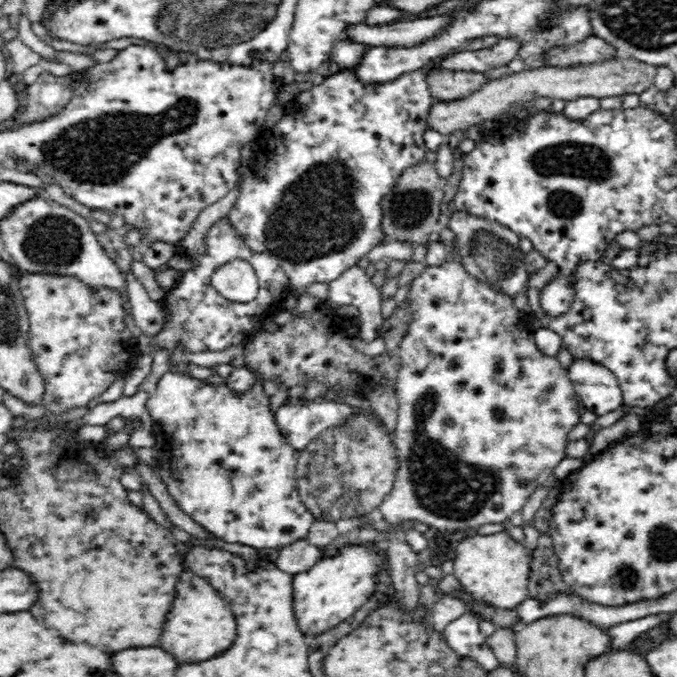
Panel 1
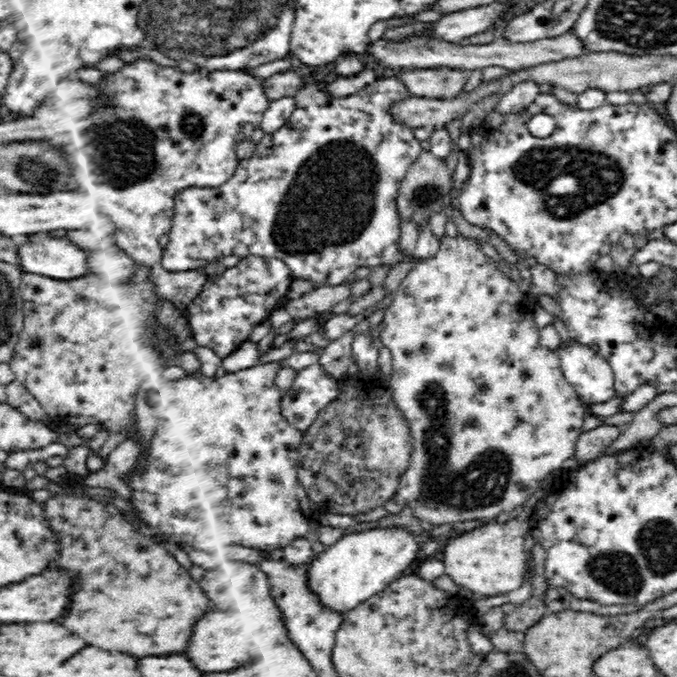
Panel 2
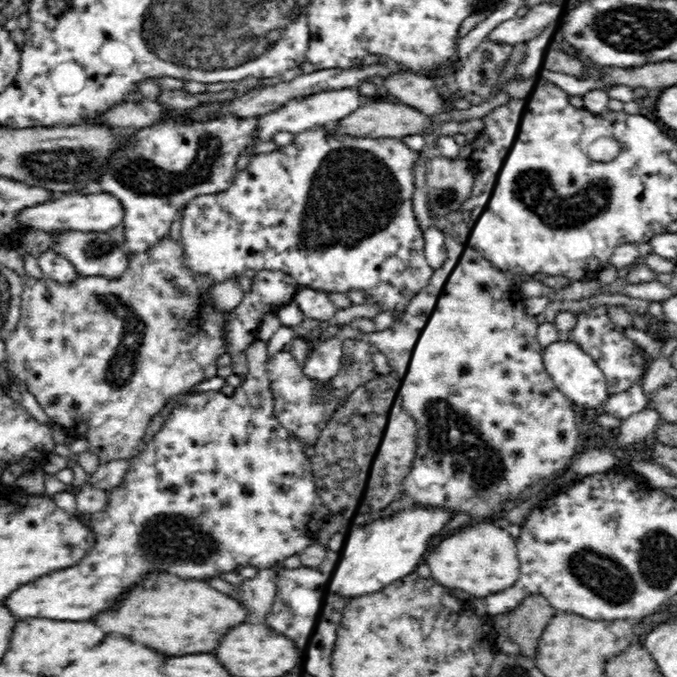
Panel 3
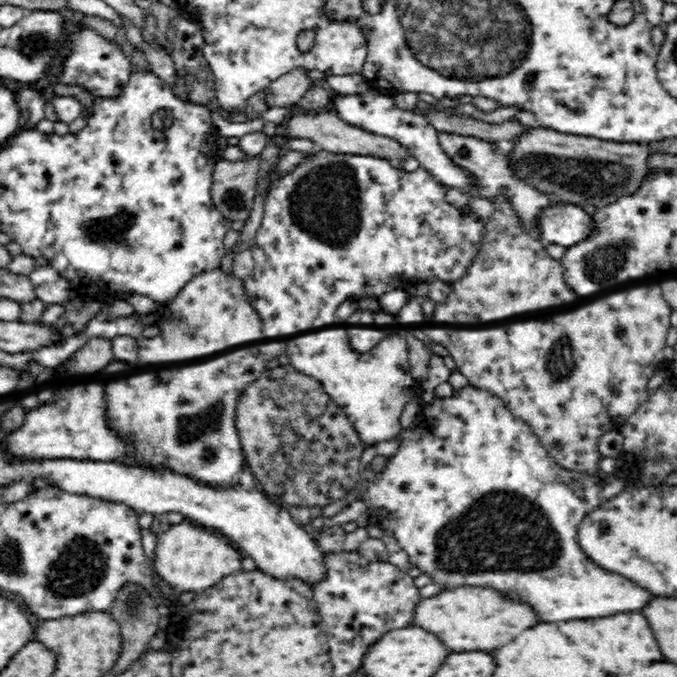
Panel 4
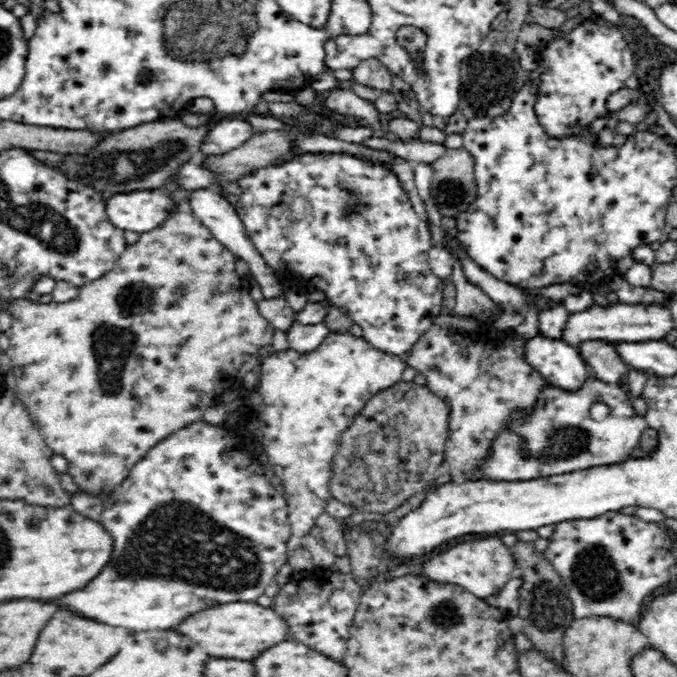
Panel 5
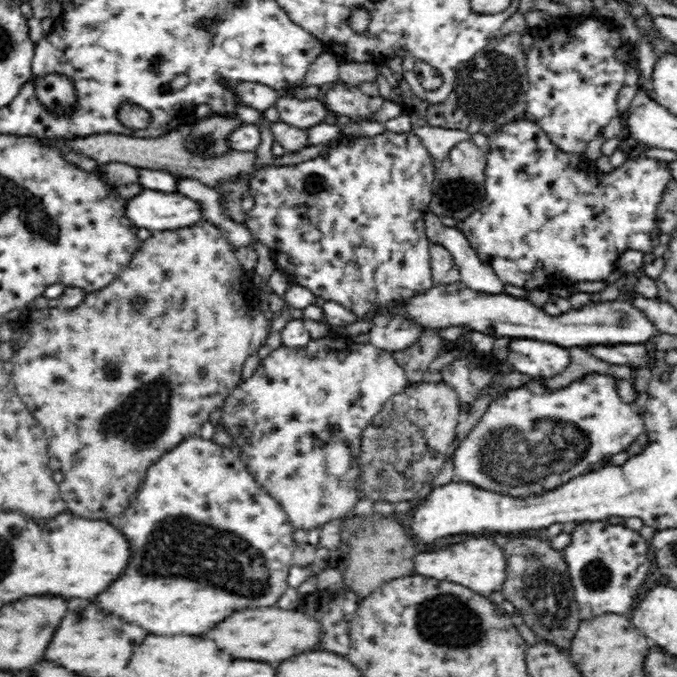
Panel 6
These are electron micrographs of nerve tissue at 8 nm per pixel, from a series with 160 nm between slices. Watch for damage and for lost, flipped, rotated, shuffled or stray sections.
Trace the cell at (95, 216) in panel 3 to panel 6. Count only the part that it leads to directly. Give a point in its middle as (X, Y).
(150, 209)

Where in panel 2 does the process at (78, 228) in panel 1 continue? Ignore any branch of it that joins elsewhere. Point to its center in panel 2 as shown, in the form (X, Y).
(62, 260)

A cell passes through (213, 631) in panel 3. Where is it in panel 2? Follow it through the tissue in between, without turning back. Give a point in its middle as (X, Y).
(132, 597)

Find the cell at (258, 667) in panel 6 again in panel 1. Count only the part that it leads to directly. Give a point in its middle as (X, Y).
(142, 670)

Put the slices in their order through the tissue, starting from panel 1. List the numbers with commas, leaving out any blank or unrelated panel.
1, 2, 3, 4, 5, 6

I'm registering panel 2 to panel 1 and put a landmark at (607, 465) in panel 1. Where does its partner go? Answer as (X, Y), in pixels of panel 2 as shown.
(605, 459)

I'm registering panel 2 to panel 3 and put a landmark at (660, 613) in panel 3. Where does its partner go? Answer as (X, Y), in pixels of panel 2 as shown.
(661, 608)

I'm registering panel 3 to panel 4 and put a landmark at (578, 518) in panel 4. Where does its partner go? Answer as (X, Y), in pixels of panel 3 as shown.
(101, 528)

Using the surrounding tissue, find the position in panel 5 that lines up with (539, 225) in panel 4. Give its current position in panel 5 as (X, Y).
(140, 212)

